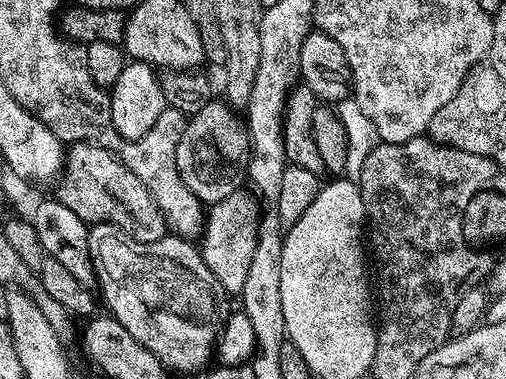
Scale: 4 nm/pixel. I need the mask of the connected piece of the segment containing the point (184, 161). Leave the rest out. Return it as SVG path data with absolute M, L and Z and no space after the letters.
M209 100L185 121L184 131L176 149L176 170L182 184L186 184L186 188L190 188L190 192L202 204L226 200L226 196L241 189L245 185L248 168L248 127L227 101L216 101Z

